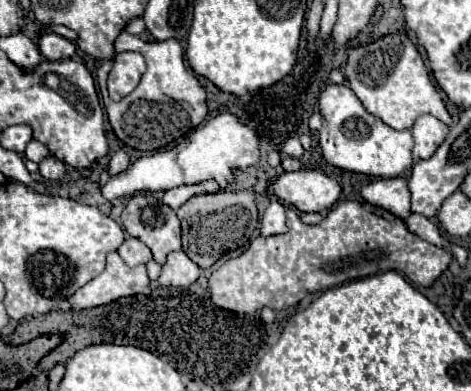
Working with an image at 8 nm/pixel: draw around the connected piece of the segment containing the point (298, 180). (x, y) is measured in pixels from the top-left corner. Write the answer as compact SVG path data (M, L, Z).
M292 171L282 173L270 187L286 205L306 213L326 213L340 197L342 189L336 179L322 171Z

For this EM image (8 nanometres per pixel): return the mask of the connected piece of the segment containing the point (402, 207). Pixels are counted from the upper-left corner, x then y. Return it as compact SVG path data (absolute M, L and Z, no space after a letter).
M394 177L394 179L374 179L372 183L362 187L362 197L376 205L384 207L386 211L406 219L412 215L410 211L410 189L408 181L404 177Z

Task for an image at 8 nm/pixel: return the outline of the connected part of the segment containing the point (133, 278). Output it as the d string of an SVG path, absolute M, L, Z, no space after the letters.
M118 253L108 255L108 265L100 273L100 279L92 279L86 283L76 295L72 295L70 303L74 309L90 309L98 305L108 305L120 297L138 295L150 285L146 265L128 267Z

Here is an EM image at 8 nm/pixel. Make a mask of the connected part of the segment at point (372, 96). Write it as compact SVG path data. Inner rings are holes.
M406 33L384 35L368 45L352 49L348 53L344 77L350 89L366 107L366 111L380 117L386 125L394 129L410 129L414 121L426 113L434 115L446 125L452 125L452 117L446 109L446 103L440 91L434 87L416 43Z

